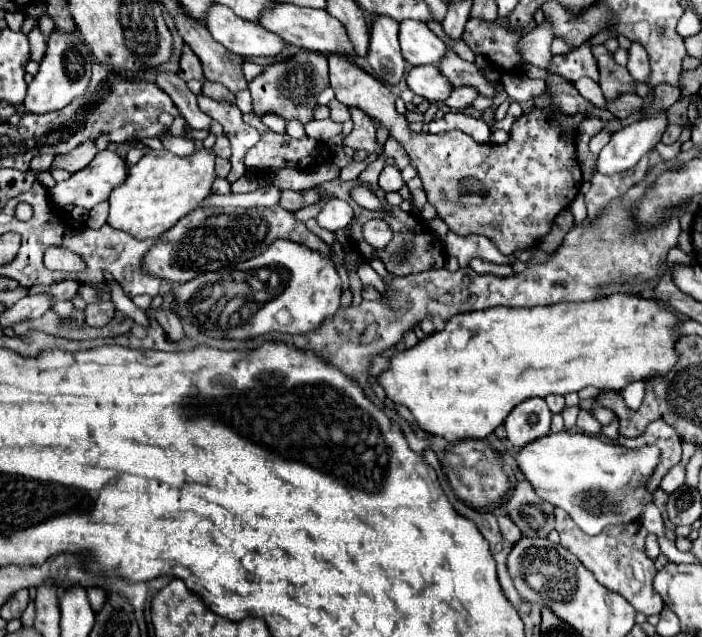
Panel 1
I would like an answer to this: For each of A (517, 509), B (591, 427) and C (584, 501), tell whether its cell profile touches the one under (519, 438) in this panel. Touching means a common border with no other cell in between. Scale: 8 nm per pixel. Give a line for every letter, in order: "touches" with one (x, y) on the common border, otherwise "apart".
A: apart
B: apart
C: touches (532, 441)

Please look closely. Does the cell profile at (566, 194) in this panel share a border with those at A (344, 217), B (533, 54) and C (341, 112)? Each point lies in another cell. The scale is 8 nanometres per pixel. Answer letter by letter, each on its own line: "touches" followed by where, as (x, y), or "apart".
A: apart
B: apart
C: touches (342, 102)

